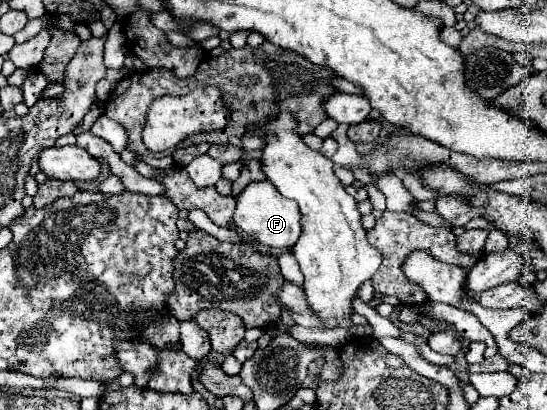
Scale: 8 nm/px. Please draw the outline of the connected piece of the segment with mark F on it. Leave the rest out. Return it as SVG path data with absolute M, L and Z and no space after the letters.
M268 180L264 182L252 182L246 186L246 190L236 198L236 212L234 212L234 224L242 228L246 234L250 234L260 244L266 244L270 248L290 250L302 232L302 214L294 200L284 198L274 184Z

